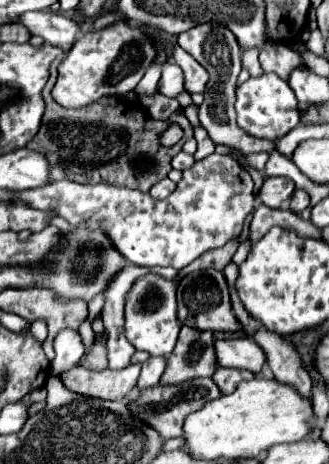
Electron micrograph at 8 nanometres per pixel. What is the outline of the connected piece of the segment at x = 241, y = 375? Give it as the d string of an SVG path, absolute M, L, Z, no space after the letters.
M222 366L212 376L212 380L218 384L218 388L222 390L222 394L234 392L234 388L242 380L252 380L252 378L254 378L254 374L250 370L236 370L236 368L222 368Z

